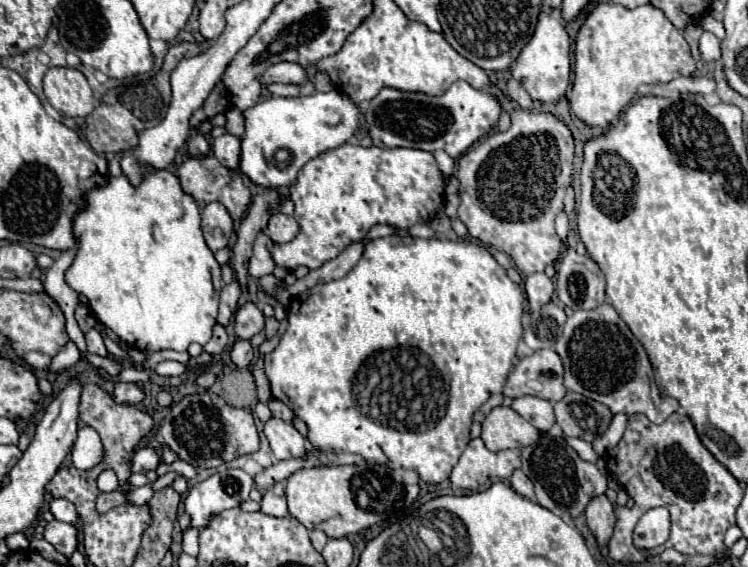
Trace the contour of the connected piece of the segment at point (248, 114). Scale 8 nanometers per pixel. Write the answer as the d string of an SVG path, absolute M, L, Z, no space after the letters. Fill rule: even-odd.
M313 93L307 97L269 97L243 111L245 133L241 139L239 171L261 187L289 187L297 171L323 151L343 145L359 129L359 109L345 93Z

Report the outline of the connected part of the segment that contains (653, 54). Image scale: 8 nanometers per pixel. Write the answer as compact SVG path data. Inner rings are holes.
M599 1L587 15L575 39L575 79L573 91L569 97L573 113L591 127L607 127L623 107L631 103L635 91L643 83L667 83L681 75L695 73L695 59L691 57L689 43L673 27L673 23L665 17L665 13L651 3L639 5L635 9L627 9L623 5L611 1Z

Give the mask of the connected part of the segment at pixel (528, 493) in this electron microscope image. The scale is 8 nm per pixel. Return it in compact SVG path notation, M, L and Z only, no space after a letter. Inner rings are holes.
M517 469L517 471L513 473L513 477L511 477L511 487L513 487L519 495L523 495L523 497L527 497L527 499L531 499L531 497L535 495L535 487L533 487L531 479L529 479L521 469Z

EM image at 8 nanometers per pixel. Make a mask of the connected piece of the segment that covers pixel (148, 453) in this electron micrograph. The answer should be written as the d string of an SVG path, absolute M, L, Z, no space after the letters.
M141 447L133 453L133 459L131 459L131 473L141 473L141 471L149 471L149 469L155 469L157 467L157 453L155 449L147 449L147 447Z

